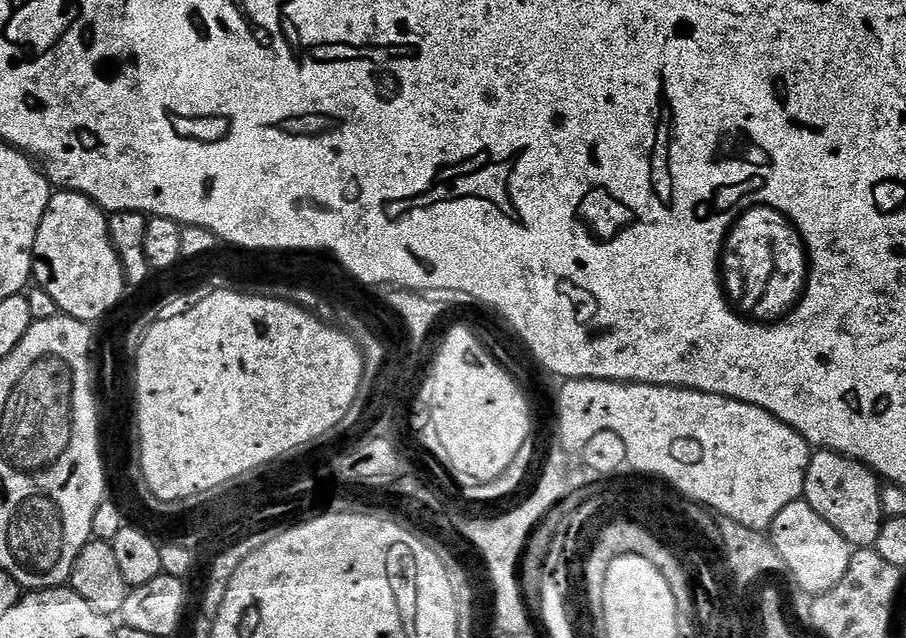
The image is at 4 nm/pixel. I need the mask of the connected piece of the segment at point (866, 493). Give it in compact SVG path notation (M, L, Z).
M816 450L811 453L804 479L803 499L807 500L808 505L816 511L819 516L826 518L842 538L851 544L853 549L875 548L878 542L878 534L882 534L882 526L886 519L882 510L882 498L880 490L882 487L881 477L877 476L872 469L867 468L858 460L851 460L848 456L841 456L839 452L827 450Z

